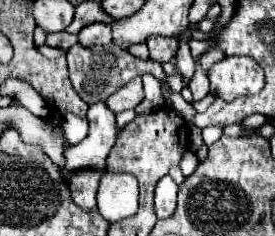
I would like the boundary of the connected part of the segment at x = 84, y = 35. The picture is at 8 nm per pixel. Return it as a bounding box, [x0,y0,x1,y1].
[80,23,112,47]

